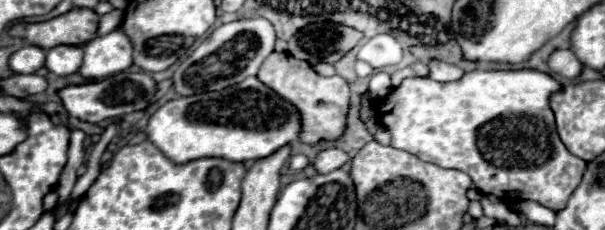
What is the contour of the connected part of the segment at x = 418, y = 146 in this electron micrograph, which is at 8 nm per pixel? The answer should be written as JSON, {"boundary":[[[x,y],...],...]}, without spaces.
{"boundary":[[[472,70],[472,72],[466,72],[460,80],[456,82],[436,82],[436,80],[430,80],[430,78],[404,78],[400,86],[392,88],[378,104],[378,112],[380,112],[380,124],[384,128],[390,130],[392,134],[392,146],[394,148],[400,148],[400,150],[406,150],[414,156],[418,156],[420,160],[426,160],[426,162],[432,162],[440,168],[454,168],[454,170],[462,170],[466,172],[474,186],[478,188],[478,192],[482,194],[494,194],[498,196],[500,200],[506,200],[506,202],[522,202],[522,200],[532,200],[532,202],[538,202],[546,208],[552,208],[552,212],[560,212],[566,208],[566,202],[568,198],[572,196],[572,192],[576,190],[576,186],[580,184],[580,178],[586,170],[586,162],[574,154],[570,154],[566,150],[566,146],[560,142],[558,138],[558,132],[556,132],[556,124],[554,124],[554,114],[550,110],[550,104],[548,104],[548,98],[552,92],[560,90],[560,84],[544,74],[544,72],[538,72],[538,70]]]}

